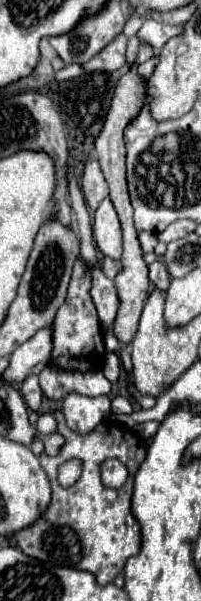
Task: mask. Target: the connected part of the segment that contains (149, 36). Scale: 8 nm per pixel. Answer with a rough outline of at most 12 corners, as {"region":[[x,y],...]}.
{"region":[[147,20],[137,32],[141,42],[161,50],[183,26]]}

